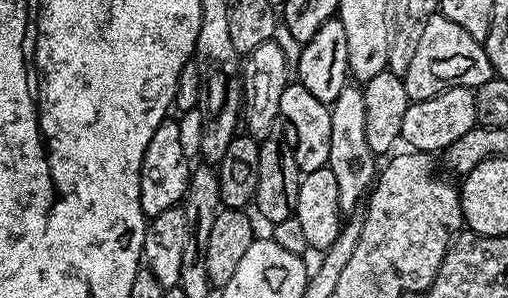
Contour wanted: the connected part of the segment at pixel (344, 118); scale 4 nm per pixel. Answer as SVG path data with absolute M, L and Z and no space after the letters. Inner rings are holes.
M349 83L338 95L338 99L331 102L330 108L330 159L327 168L334 171L334 180L338 183L338 203L341 214L348 215L353 212L356 204L365 200L366 194L371 190L378 176L377 154L370 151L370 143L366 143L366 103L364 102L364 91L359 84Z

